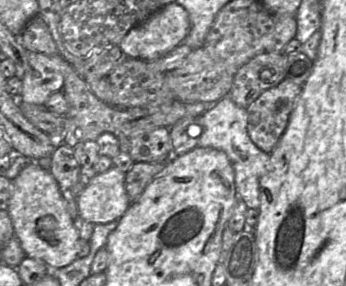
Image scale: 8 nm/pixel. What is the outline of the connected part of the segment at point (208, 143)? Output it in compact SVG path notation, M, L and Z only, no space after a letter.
M225 96L198 117L198 123L202 127L198 146L211 147L227 155L235 171L238 199L243 200L248 208L259 209L260 179L268 171L270 154L260 150L250 139L247 132L246 109L236 105L229 96Z

